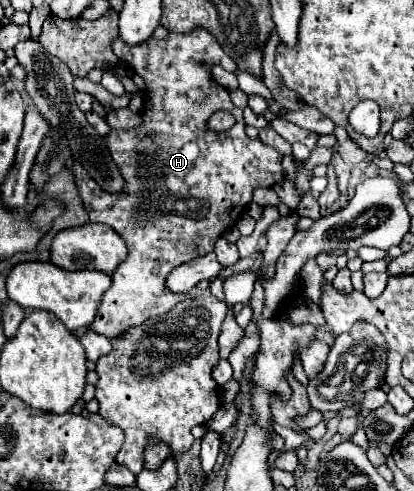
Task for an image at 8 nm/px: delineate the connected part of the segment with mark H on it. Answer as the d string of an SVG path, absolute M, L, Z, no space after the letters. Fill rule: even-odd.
M196 27L196 31L190 33L170 31L166 39L148 39L148 43L140 43L140 47L128 47L128 43L118 37L112 41L112 51L116 53L118 61L122 65L128 63L128 67L136 75L140 75L146 85L144 111L140 113L142 123L132 129L110 129L110 133L104 137L112 159L124 175L124 187L118 195L100 191L100 187L96 187L92 179L88 179L78 159L74 159L72 167L76 187L82 203L86 205L90 221L110 225L126 241L128 247L128 257L112 273L112 287L104 293L98 317L90 325L92 331L102 333L108 339L118 337L124 329L140 325L146 319L166 315L176 303L184 301L188 293L172 295L164 287L164 277L168 277L168 271L172 271L172 267L178 267L180 263L188 263L196 257L208 255L222 231L234 227L242 217L244 207L252 201L254 189L274 187L284 179L282 155L274 147L268 147L260 139L250 139L244 133L242 109L234 107L234 103L230 101L230 93L214 81L214 65L220 65L222 69L232 73L238 71L238 67L236 63L232 63L232 59L228 59L228 55L224 55L222 47L216 43L216 37L204 31L204 27ZM216 111L232 113L236 117L236 125L228 131L208 129L206 123Z

